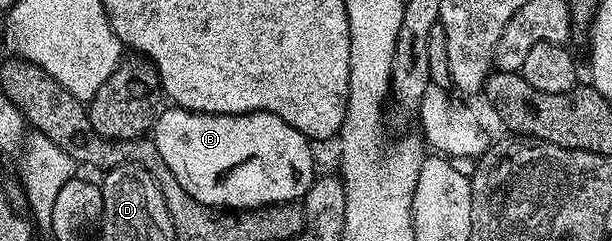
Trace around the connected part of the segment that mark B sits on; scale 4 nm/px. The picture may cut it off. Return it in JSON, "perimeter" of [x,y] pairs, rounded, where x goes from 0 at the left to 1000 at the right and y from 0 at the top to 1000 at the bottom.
{"perimeter":[[[279,436],[257,477],[248,510],[248,568],[268,680],[281,710],[281,730],[327,846],[368,863],[377,880],[418,871],[425,855],[446,855],[451,838],[485,838],[498,826],[507,768],[513,759],[513,639],[507,627],[508,577],[477,531],[458,481],[436,456],[420,456],[404,473],[335,473],[314,465],[299,440]]]}

